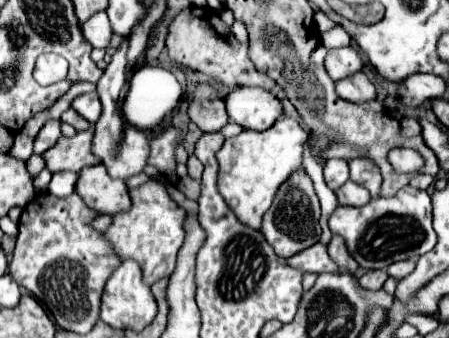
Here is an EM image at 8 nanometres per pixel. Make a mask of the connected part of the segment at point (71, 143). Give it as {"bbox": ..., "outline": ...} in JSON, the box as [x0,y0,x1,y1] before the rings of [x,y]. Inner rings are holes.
{"bbox":[42,129,100,173],"outline":[[[92,129],[80,131],[76,137],[62,137],[52,149],[42,153],[46,169],[50,173],[58,171],[78,173],[86,165],[98,165],[100,159],[96,159],[90,153],[90,143],[92,143]]]}

